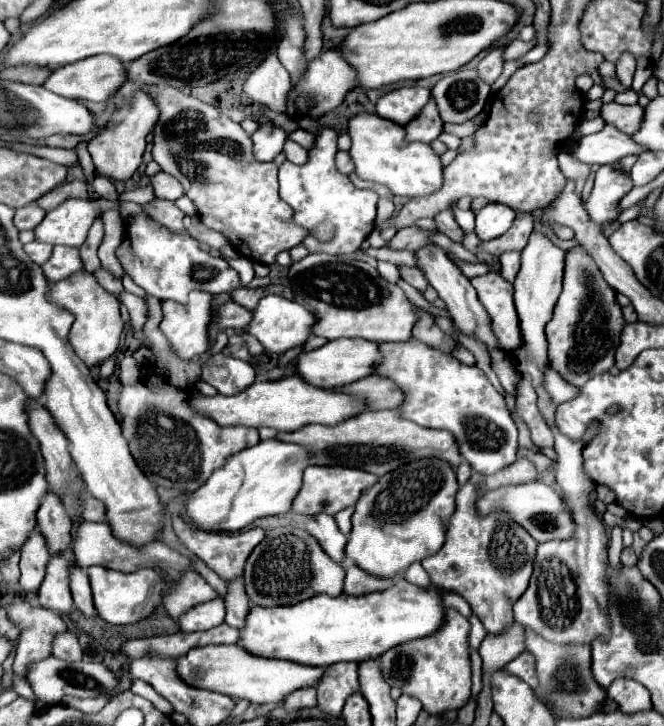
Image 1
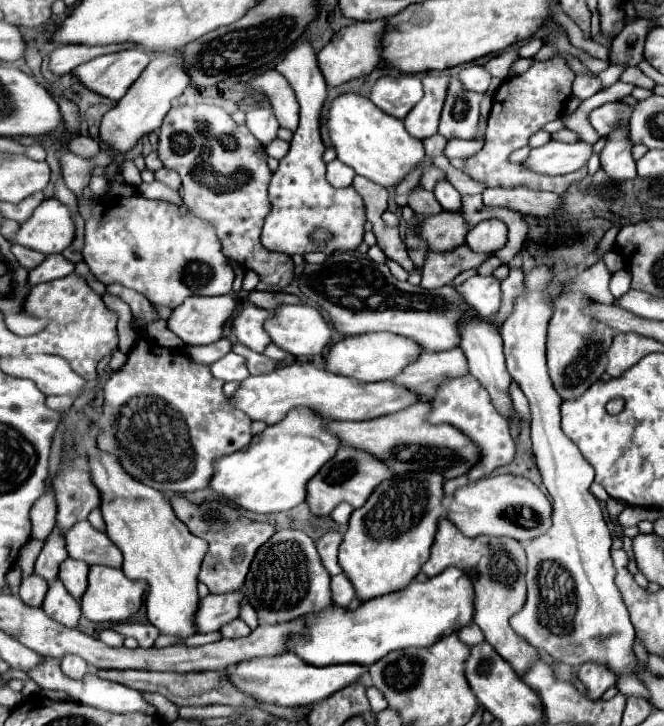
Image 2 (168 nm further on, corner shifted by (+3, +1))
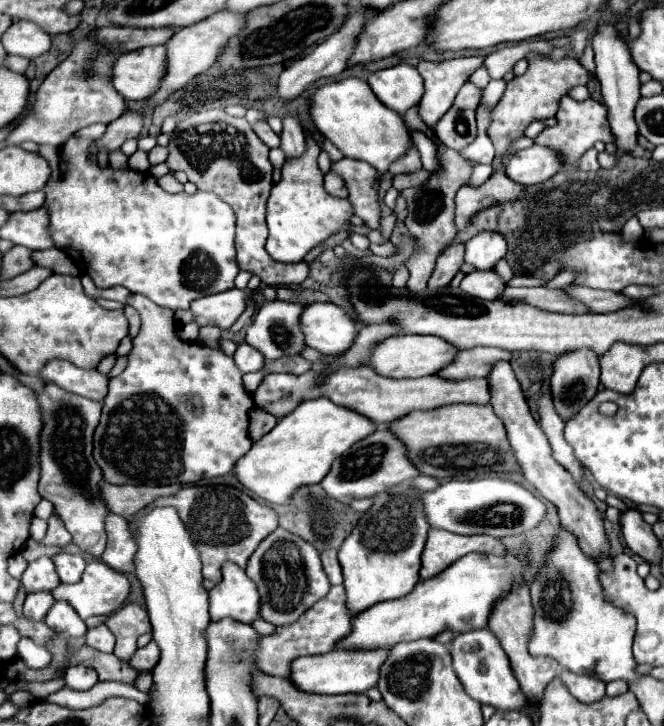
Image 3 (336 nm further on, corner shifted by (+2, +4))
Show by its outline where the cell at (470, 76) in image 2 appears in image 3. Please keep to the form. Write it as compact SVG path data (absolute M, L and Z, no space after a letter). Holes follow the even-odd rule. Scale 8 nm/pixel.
M468 80L468 82L462 84L460 92L456 94L454 106L456 108L472 108L472 110L476 110L480 100L482 100L482 88L478 88L474 82Z

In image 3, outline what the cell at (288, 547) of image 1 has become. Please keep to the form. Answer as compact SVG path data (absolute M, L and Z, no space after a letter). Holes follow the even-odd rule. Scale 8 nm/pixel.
M276 528L260 542L248 560L246 574L258 588L260 616L274 626L296 622L306 608L314 606L330 590L330 580L322 568L318 550L284 528Z

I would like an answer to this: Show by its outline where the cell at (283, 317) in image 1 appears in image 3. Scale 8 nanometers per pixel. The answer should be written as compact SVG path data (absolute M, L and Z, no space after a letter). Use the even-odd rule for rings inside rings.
M314 302L300 316L304 344L320 354L332 356L346 352L356 336L354 318L332 302Z

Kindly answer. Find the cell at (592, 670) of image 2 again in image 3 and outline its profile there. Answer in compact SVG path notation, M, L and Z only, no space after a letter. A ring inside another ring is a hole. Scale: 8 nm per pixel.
M564 670L560 674L562 682L568 686L570 694L584 702L584 704L592 704L592 702L598 702L606 696L606 684L594 676L588 676L588 674L574 674L574 672L568 672Z

